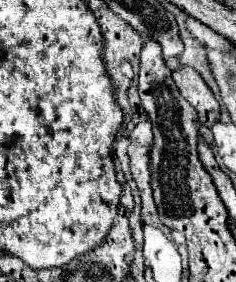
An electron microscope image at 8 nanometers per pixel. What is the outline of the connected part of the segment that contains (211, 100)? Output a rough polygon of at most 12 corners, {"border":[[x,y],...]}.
{"border":[[178,68],[172,78],[180,94],[196,108],[198,120],[210,126],[220,104],[202,76]]}

